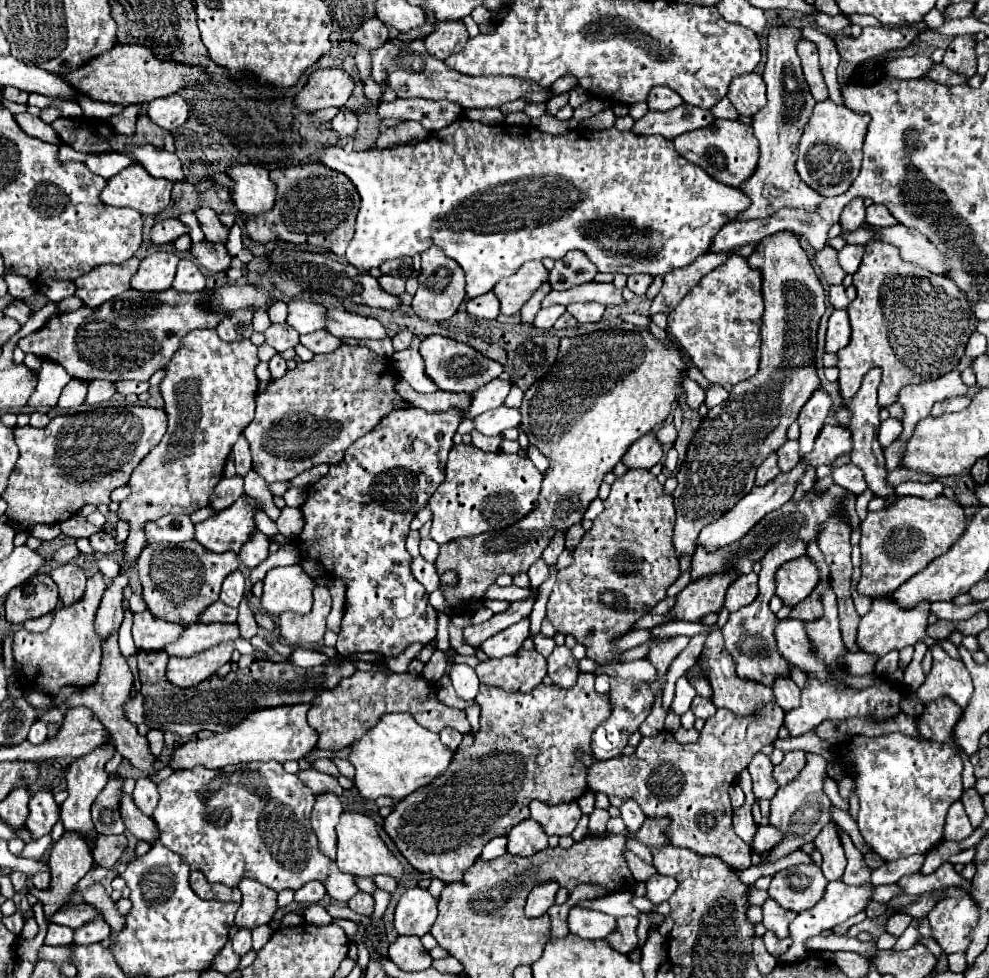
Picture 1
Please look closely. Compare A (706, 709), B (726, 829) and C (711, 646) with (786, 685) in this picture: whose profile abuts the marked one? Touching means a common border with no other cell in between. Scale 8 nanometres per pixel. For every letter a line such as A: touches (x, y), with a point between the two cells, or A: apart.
A: apart
B: touches (779, 705)
C: touches (772, 693)

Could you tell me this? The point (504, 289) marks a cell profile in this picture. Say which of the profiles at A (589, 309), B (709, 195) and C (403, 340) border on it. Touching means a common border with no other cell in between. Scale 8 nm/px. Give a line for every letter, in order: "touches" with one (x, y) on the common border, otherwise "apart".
A: apart
B: touches (515, 272)
C: apart

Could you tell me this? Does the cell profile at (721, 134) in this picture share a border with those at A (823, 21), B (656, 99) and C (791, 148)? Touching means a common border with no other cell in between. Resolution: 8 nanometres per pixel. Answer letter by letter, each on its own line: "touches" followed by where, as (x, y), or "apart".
A: apart
B: apart
C: touches (758, 154)

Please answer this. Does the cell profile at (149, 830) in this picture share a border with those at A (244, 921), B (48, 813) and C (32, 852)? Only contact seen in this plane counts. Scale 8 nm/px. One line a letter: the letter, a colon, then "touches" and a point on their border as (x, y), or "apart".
A: apart
B: apart
C: apart

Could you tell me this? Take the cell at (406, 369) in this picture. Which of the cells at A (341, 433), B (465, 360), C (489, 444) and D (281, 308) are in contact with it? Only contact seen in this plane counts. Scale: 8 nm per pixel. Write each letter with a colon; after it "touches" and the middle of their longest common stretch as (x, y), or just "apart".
A: touches (395, 367)
B: touches (424, 366)
C: apart
D: apart

